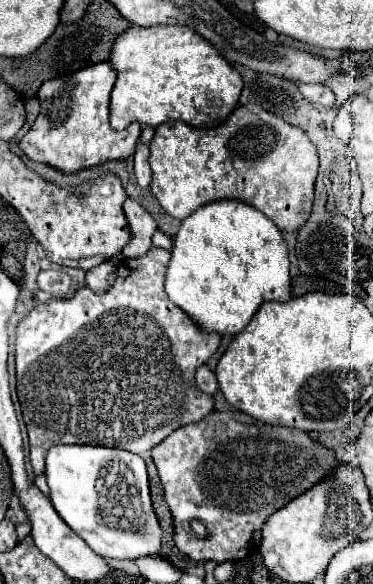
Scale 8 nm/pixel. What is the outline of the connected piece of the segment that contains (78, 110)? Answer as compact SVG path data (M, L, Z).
M104 61L76 71L70 77L44 81L38 99L40 115L30 131L20 139L20 149L34 163L46 163L62 173L76 173L104 161L128 159L138 143L140 125L132 123L124 131L114 131L108 123L108 99L116 81L116 71Z

